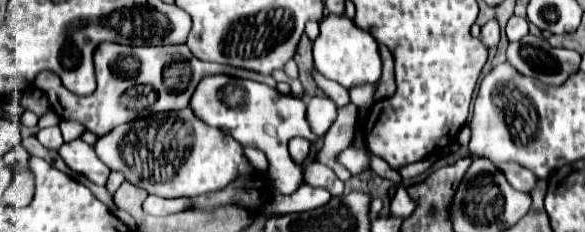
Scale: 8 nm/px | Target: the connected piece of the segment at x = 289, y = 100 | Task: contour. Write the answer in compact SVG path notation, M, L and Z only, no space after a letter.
M227 74L205 76L197 86L191 108L197 112L201 120L209 126L217 126L227 130L233 138L237 138L243 146L255 146L265 152L271 160L271 168L267 170L267 180L277 194L293 194L301 186L301 168L291 160L287 152L287 142L293 136L305 136L311 142L317 140L313 136L307 120L305 120L305 102L291 94L281 94L277 88L271 88L261 82L243 80Z

